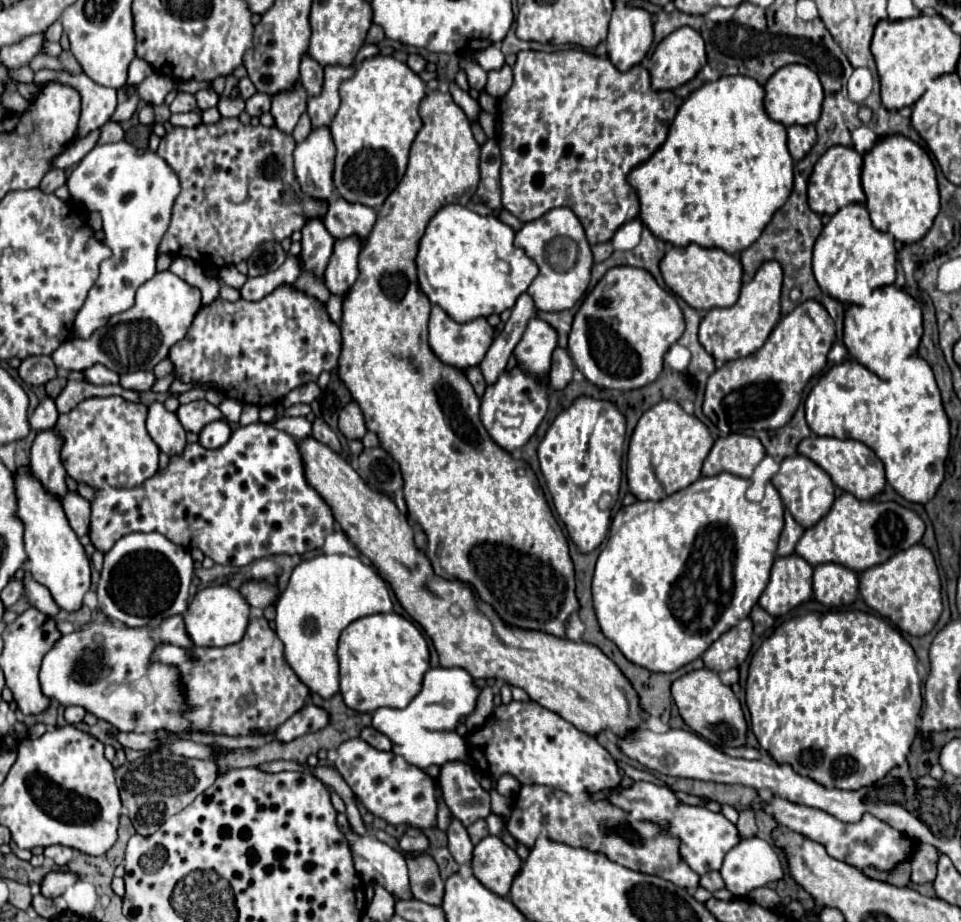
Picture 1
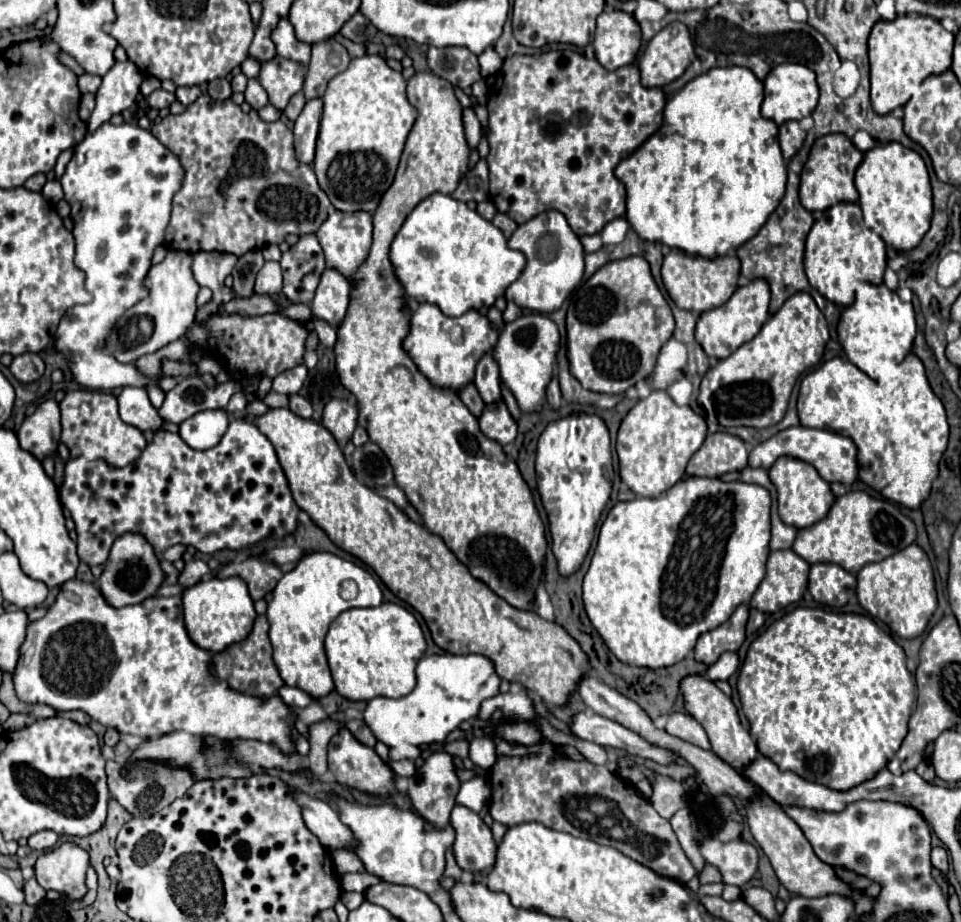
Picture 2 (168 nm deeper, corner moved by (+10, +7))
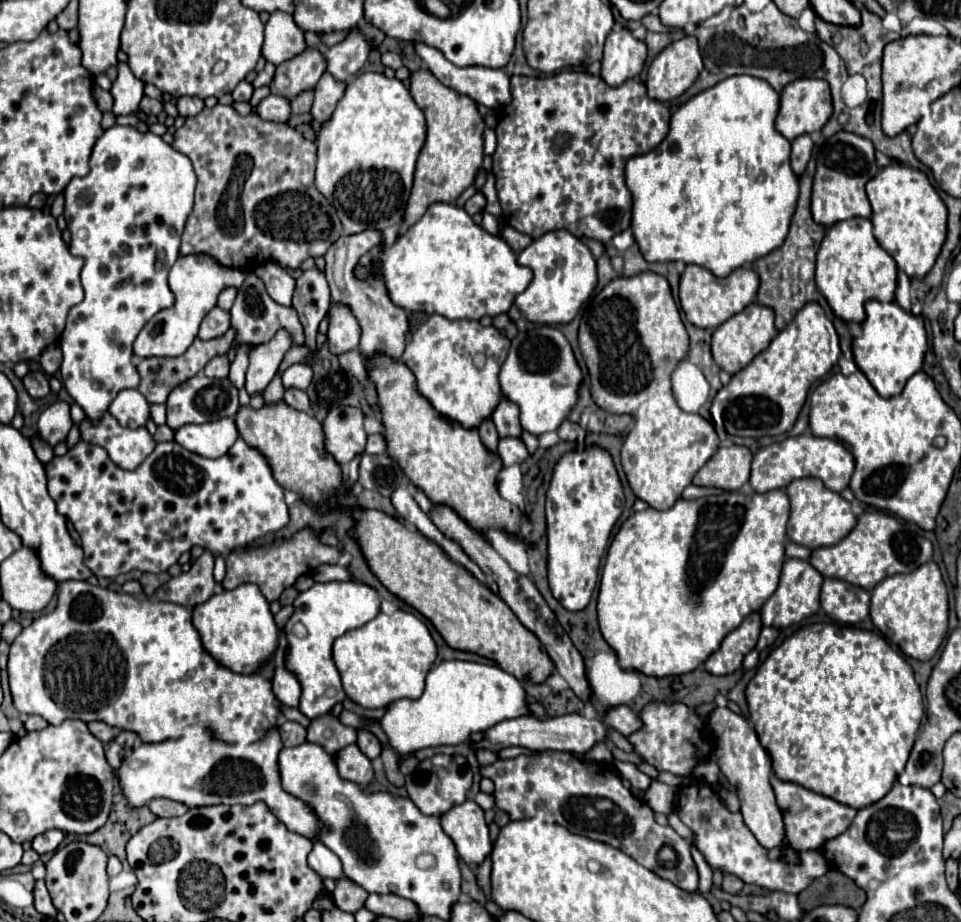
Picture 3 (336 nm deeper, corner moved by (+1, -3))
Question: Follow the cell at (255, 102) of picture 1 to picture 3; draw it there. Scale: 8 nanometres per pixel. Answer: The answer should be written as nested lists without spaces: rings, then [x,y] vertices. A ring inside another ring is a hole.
[[[266,96],[258,106],[256,106],[256,114],[262,120],[270,120],[270,122],[286,122],[290,118],[290,102],[282,96]]]

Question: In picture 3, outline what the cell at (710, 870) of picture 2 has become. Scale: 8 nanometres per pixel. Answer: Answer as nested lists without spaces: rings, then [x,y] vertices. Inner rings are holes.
[[[726,874],[722,880],[722,890],[730,892],[730,894],[738,894],[742,890],[742,886],[744,886],[744,882],[734,874]]]

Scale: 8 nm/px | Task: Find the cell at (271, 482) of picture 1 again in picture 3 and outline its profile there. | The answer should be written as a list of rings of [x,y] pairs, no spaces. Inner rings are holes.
[[[242,438],[216,460],[188,452],[178,442],[160,442],[134,472],[112,464],[104,448],[78,442],[62,458],[56,456],[46,464],[46,476],[48,492],[56,500],[58,512],[66,516],[80,534],[84,564],[94,576],[116,578],[130,570],[158,574],[178,562],[178,558],[192,546],[200,546],[212,552],[212,556],[228,556],[236,548],[244,548],[290,522],[284,488],[276,482],[268,458]]]

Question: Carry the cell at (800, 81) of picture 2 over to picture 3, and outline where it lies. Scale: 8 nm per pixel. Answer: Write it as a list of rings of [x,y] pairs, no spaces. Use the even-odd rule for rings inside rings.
[[[798,78],[790,82],[780,94],[780,112],[776,118],[776,130],[788,140],[794,140],[796,136],[820,130],[830,116],[832,116],[832,96],[828,82],[818,78]]]

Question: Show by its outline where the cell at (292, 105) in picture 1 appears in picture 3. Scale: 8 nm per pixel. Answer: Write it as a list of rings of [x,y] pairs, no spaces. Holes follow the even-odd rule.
[[[306,48],[300,56],[276,66],[270,92],[294,100],[300,92],[314,90],[324,72],[326,72],[324,56],[314,48]]]

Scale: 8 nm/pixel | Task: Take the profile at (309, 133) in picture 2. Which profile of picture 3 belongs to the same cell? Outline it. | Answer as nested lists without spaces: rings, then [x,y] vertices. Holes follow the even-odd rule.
[[[328,72],[320,78],[320,82],[314,88],[314,104],[312,104],[312,130],[320,134],[322,126],[330,120],[334,114],[334,108],[338,100],[344,94],[344,82],[334,80]]]

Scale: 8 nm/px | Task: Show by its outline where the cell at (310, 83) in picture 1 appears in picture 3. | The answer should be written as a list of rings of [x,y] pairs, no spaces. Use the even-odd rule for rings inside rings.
[[[272,12],[266,22],[266,38],[262,56],[272,64],[282,64],[306,50],[304,32],[296,26],[294,16],[286,12]]]

